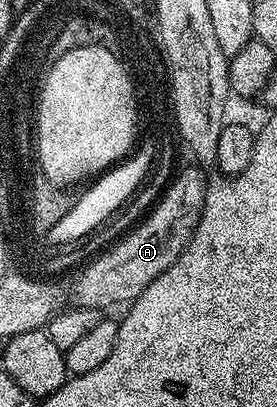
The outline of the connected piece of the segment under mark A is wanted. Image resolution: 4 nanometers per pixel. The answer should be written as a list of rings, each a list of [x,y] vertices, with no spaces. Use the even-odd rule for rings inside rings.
[[[191,165],[167,183],[169,186],[164,199],[149,214],[147,211],[143,221],[132,226],[123,236],[117,237],[105,254],[98,255],[81,272],[76,287],[70,290],[71,297],[72,294],[76,297],[75,305],[104,312],[107,311],[107,306],[123,307],[131,304],[150,283],[162,276],[162,272],[166,272],[166,268],[170,268],[170,264],[174,264],[174,260],[178,260],[202,216],[204,207],[206,174],[200,171],[203,169],[199,165]]]

